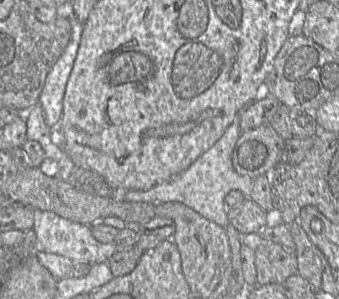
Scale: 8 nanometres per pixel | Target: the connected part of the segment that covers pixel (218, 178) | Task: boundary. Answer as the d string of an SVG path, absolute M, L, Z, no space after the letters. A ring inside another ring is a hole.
M239 114L217 142L204 152L185 172L148 191L130 190L126 192L113 192L111 196L128 202L144 202L149 204L179 202L190 207L206 219L225 228L229 224L227 217L228 209L224 203L225 196L232 190L239 190L246 197L249 197L253 188L254 178L239 175L232 165L233 149L240 134Z

